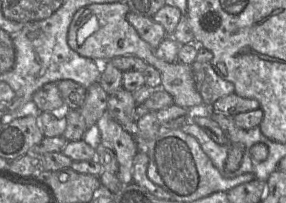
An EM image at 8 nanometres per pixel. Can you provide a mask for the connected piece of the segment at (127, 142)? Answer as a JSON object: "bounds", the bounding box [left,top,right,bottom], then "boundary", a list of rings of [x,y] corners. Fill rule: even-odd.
{"bounds":[97,109,138,185],"boundary":[[[108,109],[97,121],[100,140],[111,148],[118,161],[121,185],[133,182],[133,161],[138,153],[138,145],[134,136],[125,130],[109,114]]]}

